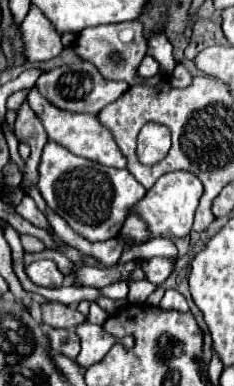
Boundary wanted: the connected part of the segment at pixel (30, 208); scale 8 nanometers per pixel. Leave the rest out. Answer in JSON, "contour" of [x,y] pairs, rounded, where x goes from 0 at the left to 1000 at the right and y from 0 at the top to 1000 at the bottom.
{"contour":[[[111,500],[103,505],[103,516],[85,521],[85,531],[68,536],[68,552],[77,557],[94,557],[103,567],[120,567],[137,583],[154,583],[154,588],[179,588],[179,593],[197,593],[205,588],[205,573],[197,573],[197,562],[162,547],[162,536],[154,536],[154,526],[145,526],[145,516]]]}

